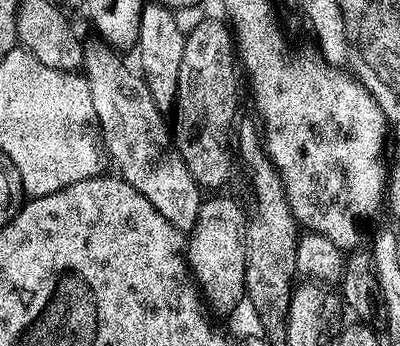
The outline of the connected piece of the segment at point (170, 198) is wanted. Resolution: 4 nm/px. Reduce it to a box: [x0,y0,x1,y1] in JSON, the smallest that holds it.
[82,39,202,233]

